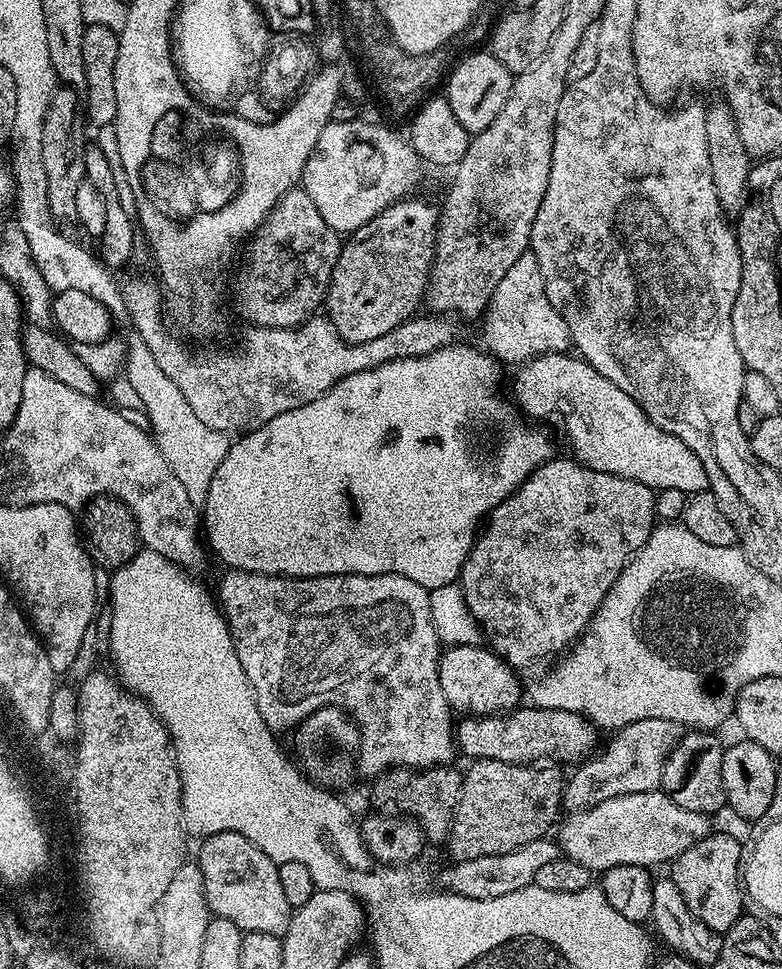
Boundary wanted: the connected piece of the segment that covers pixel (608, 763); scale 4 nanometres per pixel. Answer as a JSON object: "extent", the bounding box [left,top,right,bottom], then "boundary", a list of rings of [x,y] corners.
{"extent":[562,718,685,810],"boundary":[[[642,718],[642,722],[630,722],[613,735],[616,737],[605,748],[603,745],[583,761],[573,771],[577,772],[572,777],[567,777],[562,797],[563,807],[568,810],[593,808],[598,802],[606,802],[606,798],[657,791],[664,763],[675,750],[676,743],[684,737],[684,733],[685,729],[681,724],[670,722],[666,718]]]}

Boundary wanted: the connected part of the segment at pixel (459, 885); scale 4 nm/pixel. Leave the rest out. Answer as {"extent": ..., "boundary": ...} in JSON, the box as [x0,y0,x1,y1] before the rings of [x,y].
{"extent":[439,838,561,898],"boundary":[[[545,838],[526,842],[526,846],[518,846],[518,850],[510,850],[510,854],[501,856],[479,856],[469,860],[455,861],[440,876],[439,887],[449,892],[456,892],[466,898],[498,898],[502,894],[510,894],[514,890],[529,887],[535,881],[539,867],[546,862],[561,859],[559,843],[555,839]]]}

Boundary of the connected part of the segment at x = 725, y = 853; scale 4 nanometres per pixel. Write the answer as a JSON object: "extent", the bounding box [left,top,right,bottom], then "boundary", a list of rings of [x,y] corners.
{"extent":[670,831,744,933],"boundary":[[[713,831],[691,844],[677,860],[671,861],[670,878],[678,886],[688,909],[697,920],[706,922],[712,930],[725,933],[739,920],[744,907],[744,890],[740,879],[742,844],[724,832]]]}

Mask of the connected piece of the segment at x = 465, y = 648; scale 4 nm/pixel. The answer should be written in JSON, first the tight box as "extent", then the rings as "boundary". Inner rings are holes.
{"extent":[438,644,521,716],"boundary":[[[453,644],[440,654],[438,682],[442,682],[442,694],[446,694],[446,702],[456,714],[495,716],[497,712],[513,711],[521,703],[520,680],[516,676],[517,669],[487,646]]]}

